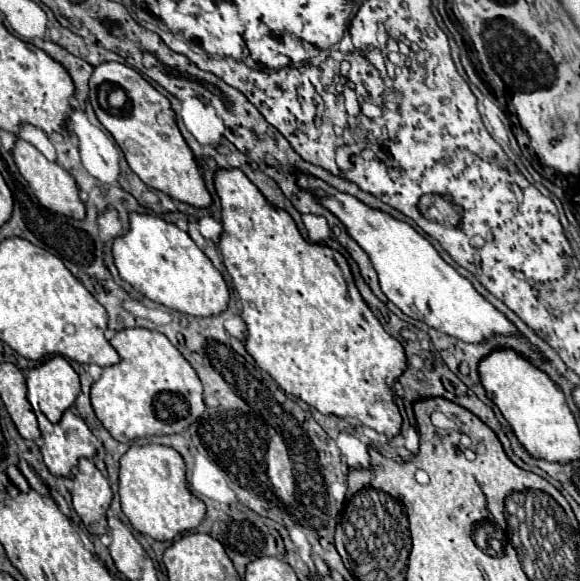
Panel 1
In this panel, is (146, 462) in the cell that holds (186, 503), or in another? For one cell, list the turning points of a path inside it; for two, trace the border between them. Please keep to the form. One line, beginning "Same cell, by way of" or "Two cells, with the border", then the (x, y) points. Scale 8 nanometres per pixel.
Same cell, by way of (159, 489)

